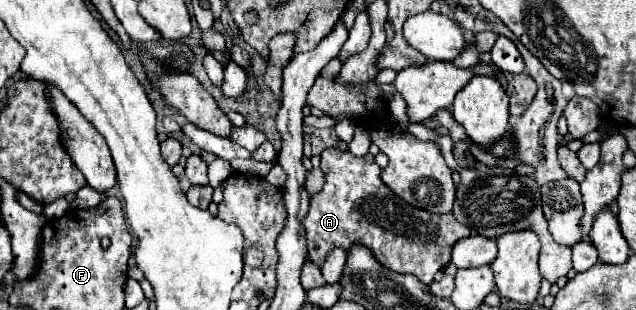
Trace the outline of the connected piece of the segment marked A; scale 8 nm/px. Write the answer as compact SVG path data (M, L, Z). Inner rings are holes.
M325 149L321 153L321 169L325 173L325 187L317 193L311 195L311 203L309 203L309 213L303 219L303 227L305 227L305 237L307 237L307 253L309 259L317 265L321 265L325 261L325 255L333 249L333 247L341 247L341 249L349 249L353 243L359 243L359 235L353 241L353 233L351 233L351 225L359 225L359 199L361 199L361 243L365 247L369 247L373 251L373 255L377 257L379 263L383 263L387 269L397 271L397 273L411 273L415 275L421 283L429 285L433 281L433 275L439 269L445 269L449 259L451 259L451 247L455 241L463 239L469 235L469 227L459 223L453 215L431 215L423 209L411 207L409 203L405 203L403 199L399 199L381 179L379 173L381 169L377 167L377 163L373 161L373 155L365 155L365 157L355 157L349 151L341 151L341 149ZM345 195L361 195L357 197L357 211L351 211L351 197L347 201Z

